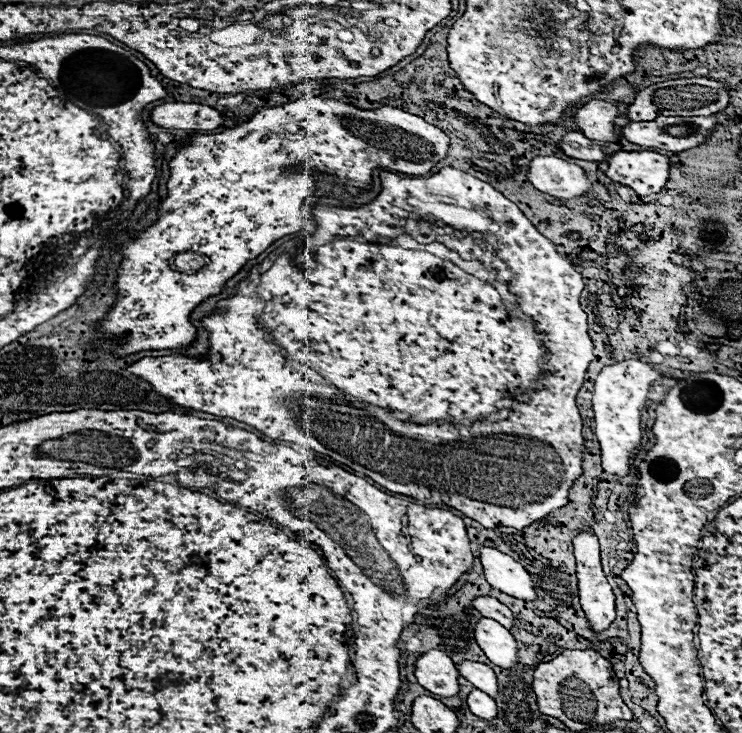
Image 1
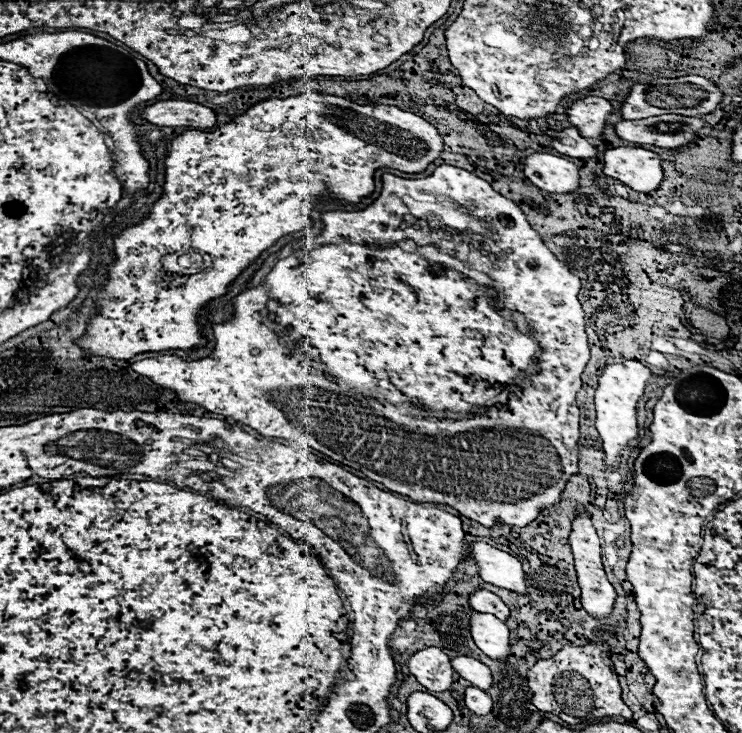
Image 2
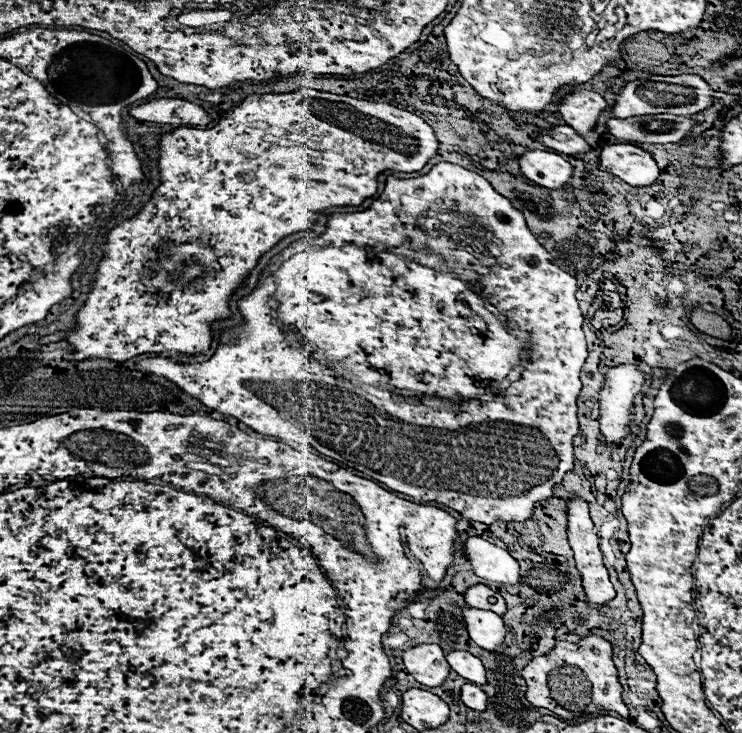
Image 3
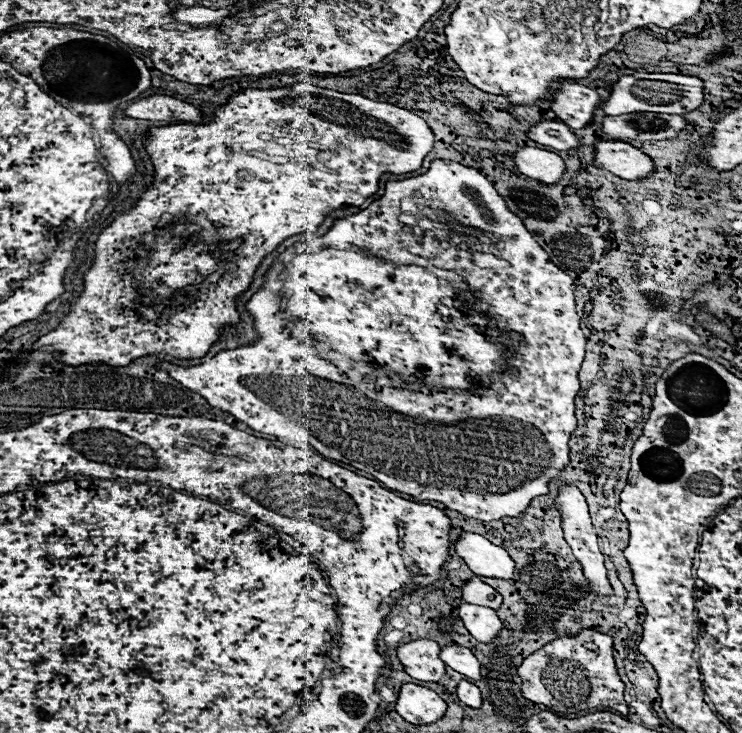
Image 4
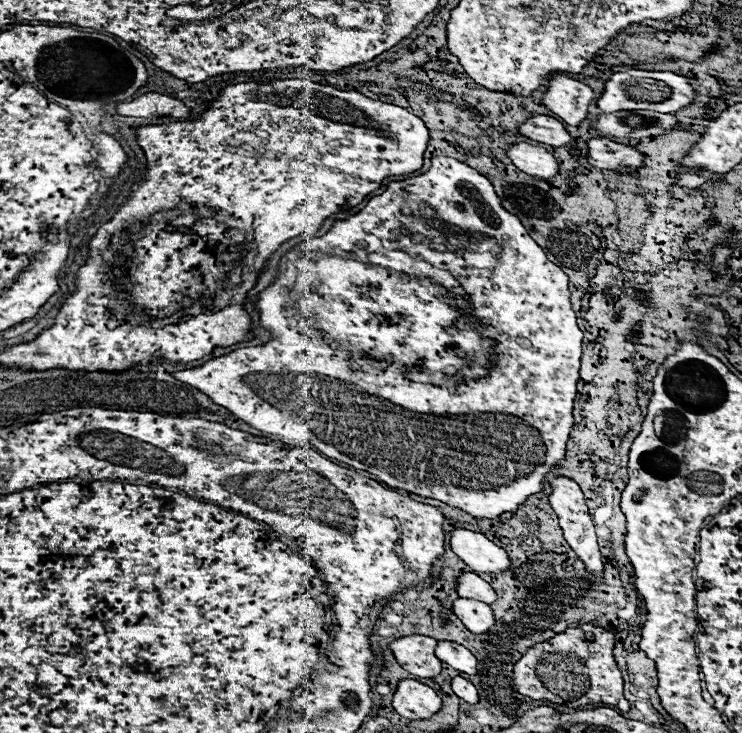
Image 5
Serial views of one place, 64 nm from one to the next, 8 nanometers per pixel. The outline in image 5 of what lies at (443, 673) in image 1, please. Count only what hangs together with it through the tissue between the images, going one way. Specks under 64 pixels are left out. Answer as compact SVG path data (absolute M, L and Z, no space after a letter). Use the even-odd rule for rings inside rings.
M422 634L402 636L390 642L398 664L418 678L434 678L442 670L442 662L434 654L436 640Z

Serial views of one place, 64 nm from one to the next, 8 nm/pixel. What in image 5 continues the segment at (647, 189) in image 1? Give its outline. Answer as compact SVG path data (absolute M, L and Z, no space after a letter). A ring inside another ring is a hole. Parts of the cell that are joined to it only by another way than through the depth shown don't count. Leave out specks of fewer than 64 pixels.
M598 136L588 140L588 162L596 168L618 170L618 166L622 166L634 172L644 164L644 156L632 146L624 146Z

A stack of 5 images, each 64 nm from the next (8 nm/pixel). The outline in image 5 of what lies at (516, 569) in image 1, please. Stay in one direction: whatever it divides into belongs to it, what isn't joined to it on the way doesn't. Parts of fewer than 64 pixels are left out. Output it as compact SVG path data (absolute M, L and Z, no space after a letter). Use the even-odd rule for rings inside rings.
M454 528L450 532L450 548L474 572L506 572L510 568L508 554L480 532Z

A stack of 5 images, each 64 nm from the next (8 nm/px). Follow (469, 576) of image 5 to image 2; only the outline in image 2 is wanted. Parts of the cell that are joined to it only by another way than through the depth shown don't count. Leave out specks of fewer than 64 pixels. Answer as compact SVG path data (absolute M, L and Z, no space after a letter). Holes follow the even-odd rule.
M476 590L476 592L472 592L472 594L470 594L470 606L472 606L474 610L478 610L478 612L494 614L494 616L498 616L500 620L506 620L508 614L510 614L508 606L506 606L496 594L492 594L492 592L488 592L488 590Z

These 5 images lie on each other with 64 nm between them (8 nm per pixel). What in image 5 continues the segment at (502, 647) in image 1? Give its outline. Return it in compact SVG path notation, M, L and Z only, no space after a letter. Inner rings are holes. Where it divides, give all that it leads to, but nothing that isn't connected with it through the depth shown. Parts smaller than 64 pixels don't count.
M456 598L452 602L454 614L464 622L464 626L474 634L484 634L494 626L494 616L488 604L472 598Z

